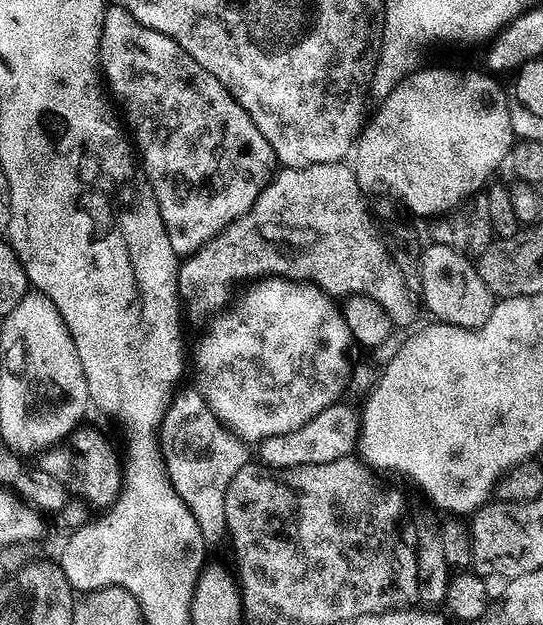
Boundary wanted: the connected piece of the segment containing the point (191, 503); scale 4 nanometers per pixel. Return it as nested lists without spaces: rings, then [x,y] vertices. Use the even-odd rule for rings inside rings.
[[[197,388],[183,389],[173,396],[160,420],[160,451],[166,466],[167,480],[194,515],[205,544],[212,545],[227,534],[226,489],[232,477],[249,463],[249,448],[220,422]]]

